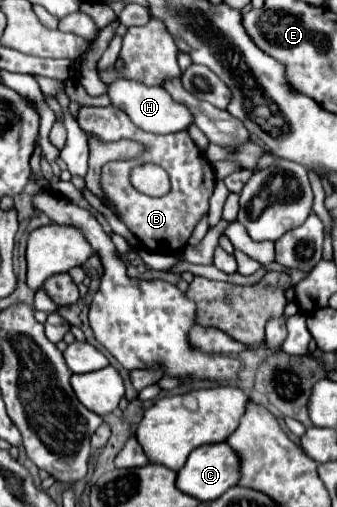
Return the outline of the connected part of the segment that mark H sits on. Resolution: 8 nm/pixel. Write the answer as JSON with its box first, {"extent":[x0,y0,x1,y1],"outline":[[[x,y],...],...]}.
{"extent":[107,79,193,133],"outline":[[[115,79],[113,83],[107,85],[107,95],[111,99],[111,103],[115,107],[119,107],[121,111],[125,111],[129,115],[129,119],[143,131],[149,133],[173,133],[173,131],[181,131],[187,129],[193,123],[193,117],[189,113],[189,109],[177,101],[173,101],[173,97],[161,89],[161,87],[149,87],[145,83],[139,83],[135,79]]]}

